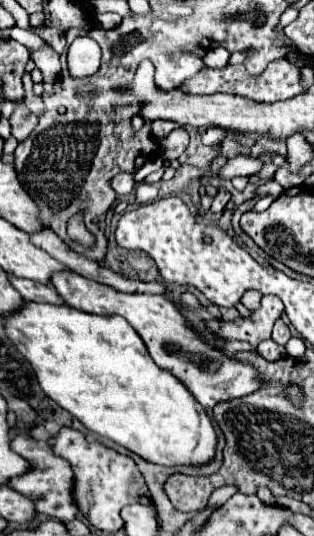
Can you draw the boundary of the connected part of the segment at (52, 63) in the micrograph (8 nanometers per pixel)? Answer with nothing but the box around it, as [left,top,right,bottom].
[30,47,62,85]

